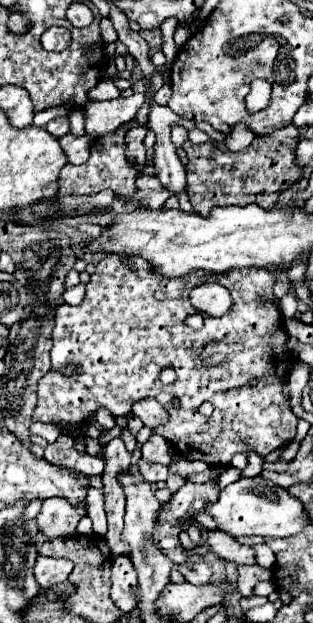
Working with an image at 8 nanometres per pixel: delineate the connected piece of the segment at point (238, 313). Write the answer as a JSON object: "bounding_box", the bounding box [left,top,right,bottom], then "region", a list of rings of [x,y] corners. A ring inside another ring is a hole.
{"bounding_box":[32,257,296,465],"region":[[[104,257],[100,259],[100,263],[96,265],[96,271],[90,275],[90,281],[86,283],[86,295],[84,295],[84,301],[76,307],[72,305],[60,305],[56,309],[56,315],[54,315],[54,331],[52,331],[52,349],[50,349],[50,359],[52,359],[52,367],[50,371],[38,381],[38,405],[34,409],[34,415],[32,415],[32,421],[42,421],[42,423],[52,423],[52,425],[64,425],[64,427],[82,427],[86,419],[90,419],[90,415],[94,415],[98,409],[108,409],[114,417],[120,417],[120,415],[126,415],[130,413],[130,407],[134,405],[134,401],[138,401],[138,397],[154,397],[158,399],[166,409],[168,409],[169,422],[166,425],[160,425],[154,429],[154,433],[162,435],[168,443],[172,443],[172,447],[176,451],[180,451],[180,455],[184,459],[200,459],[200,461],[206,461],[206,463],[216,463],[216,465],[228,465],[230,463],[230,457],[234,453],[244,453],[248,449],[254,449],[256,453],[260,453],[262,457],[268,455],[270,451],[278,449],[278,447],[284,447],[286,443],[290,443],[296,435],[296,415],[290,411],[288,407],[288,401],[286,401],[286,395],[282,393],[282,387],[286,383],[286,379],[280,379],[280,367],[282,363],[286,361],[286,375],[292,367],[292,353],[288,349],[288,333],[284,329],[284,323],[282,323],[282,315],[280,315],[280,309],[278,309],[278,301],[274,297],[274,291],[272,291],[272,297],[270,297],[270,285],[274,287],[274,273],[266,273],[264,269],[246,269],[242,273],[230,273],[230,287],[246,287],[246,291],[240,291],[240,293],[234,293],[238,297],[234,297],[234,307],[236,309],[230,309],[230,313],[226,313],[222,319],[214,319],[214,317],[206,317],[204,321],[204,329],[200,331],[192,331],[188,327],[184,327],[184,319],[192,313],[196,313],[196,309],[190,305],[188,301],[188,293],[190,289],[194,289],[196,285],[204,283],[196,273],[188,273],[186,277],[180,277],[180,279],[166,279],[166,277],[158,277],[156,273],[150,273],[150,265],[146,265],[144,261],[118,261],[116,257]],[[210,343],[220,343],[224,345],[222,351],[226,357],[218,357],[220,361],[216,363],[214,355],[206,355],[204,349],[210,345]],[[68,365],[74,365],[76,371],[72,375],[64,375],[62,369],[68,367]],[[162,367],[174,367],[176,369],[176,375],[178,375],[178,381],[174,385],[162,385],[160,379],[158,379],[158,373]],[[250,377],[256,377],[258,379],[258,387],[256,389],[248,389],[244,387]],[[178,397],[180,399],[180,407],[172,407],[172,399]],[[202,401],[210,401],[214,405],[214,413],[210,417],[202,417],[198,413],[198,407]]]}

